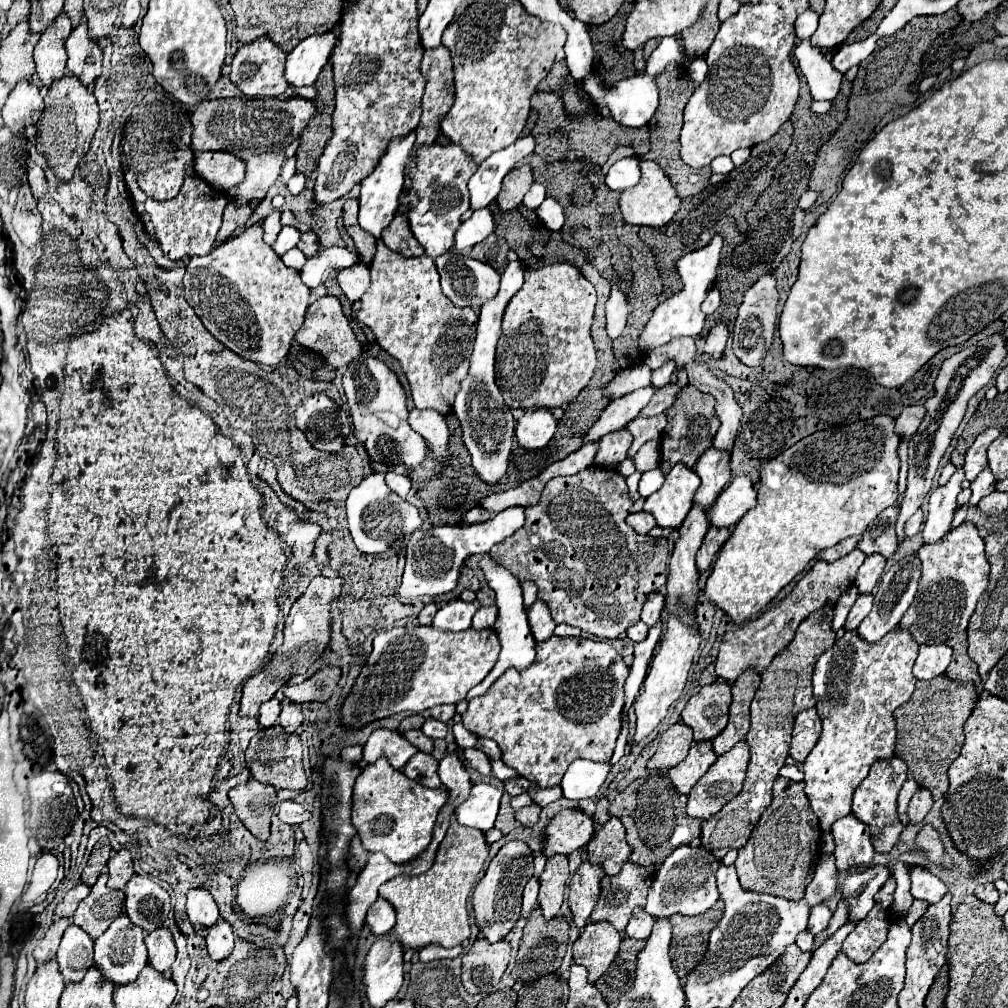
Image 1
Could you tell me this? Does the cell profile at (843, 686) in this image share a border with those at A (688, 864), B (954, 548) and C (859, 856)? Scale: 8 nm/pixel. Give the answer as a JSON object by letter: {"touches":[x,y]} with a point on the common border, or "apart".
{"A":"apart","B":{"touches":[910,634]},"C":{"touches":[839,819]}}

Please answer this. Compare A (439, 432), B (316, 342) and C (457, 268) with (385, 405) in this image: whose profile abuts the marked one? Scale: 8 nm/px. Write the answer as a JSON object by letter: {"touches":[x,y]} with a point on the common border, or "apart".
{"A":{"touches":[416,431]},"B":{"touches":[354,359]},"C":"apart"}

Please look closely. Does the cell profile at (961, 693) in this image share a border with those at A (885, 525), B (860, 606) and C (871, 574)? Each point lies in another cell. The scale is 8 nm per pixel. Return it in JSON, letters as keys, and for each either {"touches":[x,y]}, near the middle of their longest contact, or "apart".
{"A":"apart","B":"apart","C":"apart"}

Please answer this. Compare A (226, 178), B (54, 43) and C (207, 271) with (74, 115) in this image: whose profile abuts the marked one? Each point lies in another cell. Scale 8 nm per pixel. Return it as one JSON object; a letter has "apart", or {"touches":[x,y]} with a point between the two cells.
{"A":"apart","B":{"touches":[58,79]},"C":"apart"}

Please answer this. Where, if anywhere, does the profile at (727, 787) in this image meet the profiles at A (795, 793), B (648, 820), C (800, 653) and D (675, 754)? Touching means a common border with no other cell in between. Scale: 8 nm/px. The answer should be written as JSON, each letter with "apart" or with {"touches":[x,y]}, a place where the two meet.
{"A":"apart","B":{"touches":[687,813]},"C":{"touches":[742,783]},"D":"apart"}

